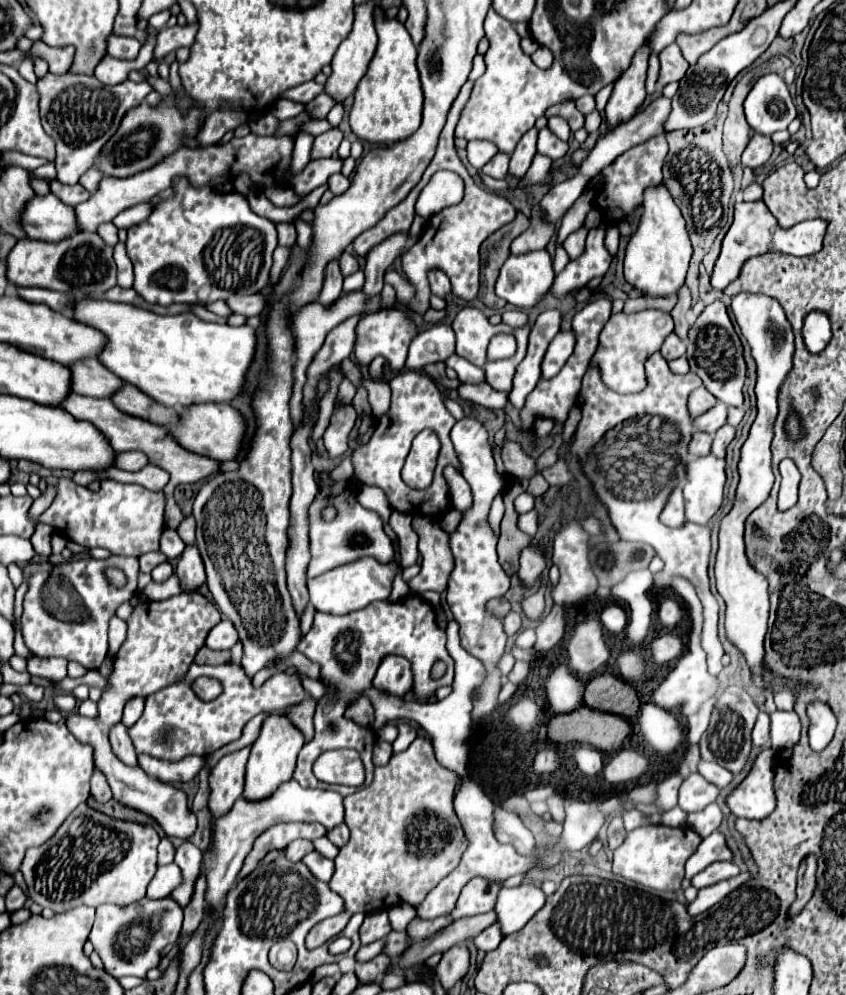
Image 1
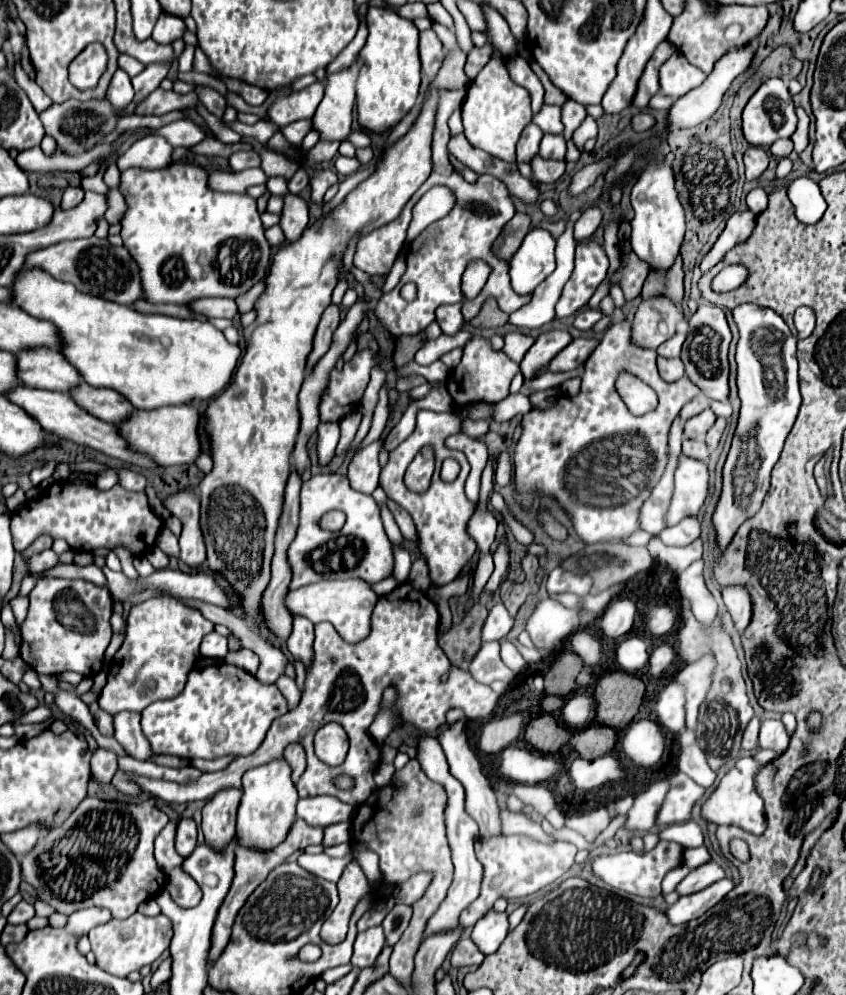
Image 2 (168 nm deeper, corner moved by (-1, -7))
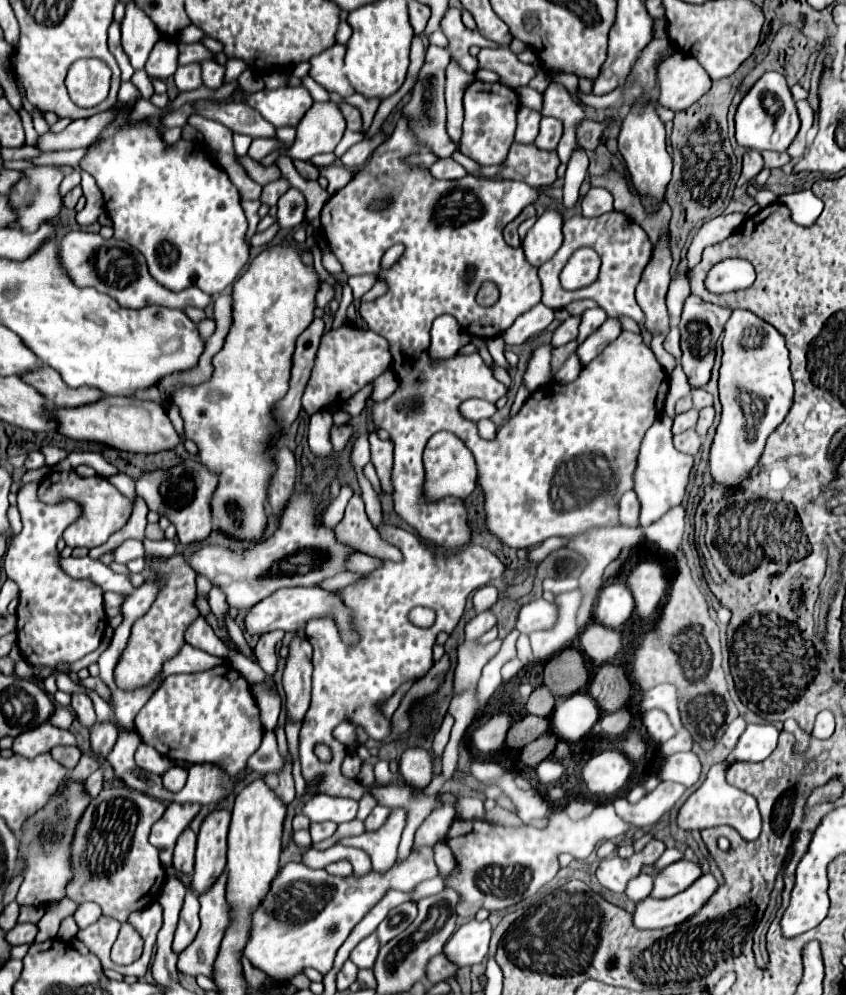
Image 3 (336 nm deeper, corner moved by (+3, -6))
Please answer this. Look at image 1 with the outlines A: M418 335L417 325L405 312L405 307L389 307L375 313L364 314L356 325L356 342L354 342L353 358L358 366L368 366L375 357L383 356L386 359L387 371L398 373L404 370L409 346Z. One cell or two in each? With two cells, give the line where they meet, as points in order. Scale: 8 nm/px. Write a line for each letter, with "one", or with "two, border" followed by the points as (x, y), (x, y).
A: one

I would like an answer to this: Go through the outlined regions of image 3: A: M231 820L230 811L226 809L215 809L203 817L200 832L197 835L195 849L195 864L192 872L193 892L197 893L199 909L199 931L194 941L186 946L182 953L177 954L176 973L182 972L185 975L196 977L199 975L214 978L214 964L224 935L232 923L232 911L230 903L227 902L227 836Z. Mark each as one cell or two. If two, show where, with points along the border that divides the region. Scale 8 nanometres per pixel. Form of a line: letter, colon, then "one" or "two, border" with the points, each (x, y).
A: two, border (225, 870), (212, 883), (198, 895)

